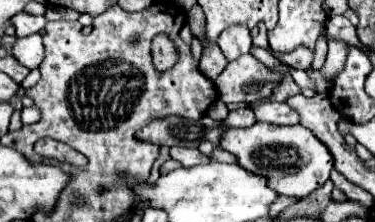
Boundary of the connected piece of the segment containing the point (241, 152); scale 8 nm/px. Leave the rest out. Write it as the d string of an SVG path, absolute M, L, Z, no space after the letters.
M259 121L249 129L225 129L221 137L221 149L233 153L237 163L247 171L265 175L269 185L277 189L279 195L307 197L315 189L323 187L333 171L333 155L329 149L325 149L325 143L317 141L315 133L303 125L283 127Z

